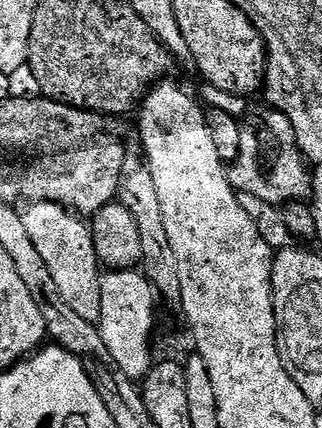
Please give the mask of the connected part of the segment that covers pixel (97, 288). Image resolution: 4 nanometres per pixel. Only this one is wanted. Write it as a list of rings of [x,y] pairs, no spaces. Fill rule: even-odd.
[[[34,201],[23,206],[20,218],[26,223],[26,231],[34,248],[42,254],[46,268],[50,271],[54,284],[68,304],[82,319],[96,323],[102,315],[102,287],[100,279],[102,266],[96,258],[92,230],[84,225],[72,210],[56,205],[52,201]],[[26,206],[26,207],[25,207]]]

